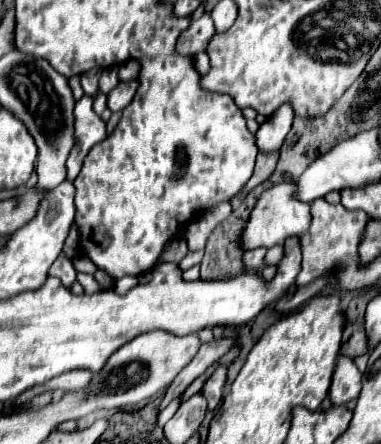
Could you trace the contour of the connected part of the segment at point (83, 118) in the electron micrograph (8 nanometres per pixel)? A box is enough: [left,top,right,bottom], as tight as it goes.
[67,96,107,180]

